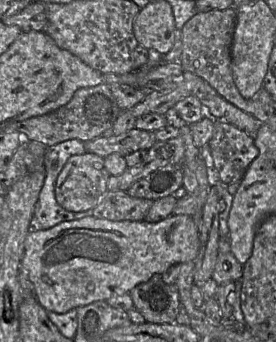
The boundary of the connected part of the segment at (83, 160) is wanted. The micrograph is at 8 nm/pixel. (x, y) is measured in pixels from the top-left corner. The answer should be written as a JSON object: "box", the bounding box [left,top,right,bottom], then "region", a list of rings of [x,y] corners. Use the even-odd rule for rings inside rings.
{"box":[55,152,110,211],"region":[[[89,152],[71,156],[55,181],[55,199],[67,211],[91,211],[108,191],[109,177],[110,174],[104,165],[104,158]]]}

